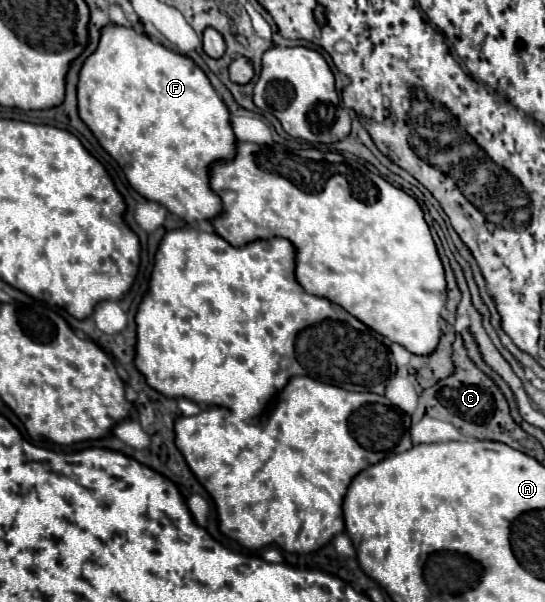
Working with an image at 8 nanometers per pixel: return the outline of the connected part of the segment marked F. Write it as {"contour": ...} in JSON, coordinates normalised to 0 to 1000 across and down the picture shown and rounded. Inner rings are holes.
{"contour":[[[198,42],[187,48],[176,88],[165,91],[147,115],[143,184],[147,198],[220,271],[239,307],[261,327],[290,334],[341,370],[389,367],[407,357],[407,334],[385,314],[385,277],[396,267],[433,261],[433,224],[422,208],[418,178],[352,98],[283,71],[268,58],[253,58],[239,45]]]}

